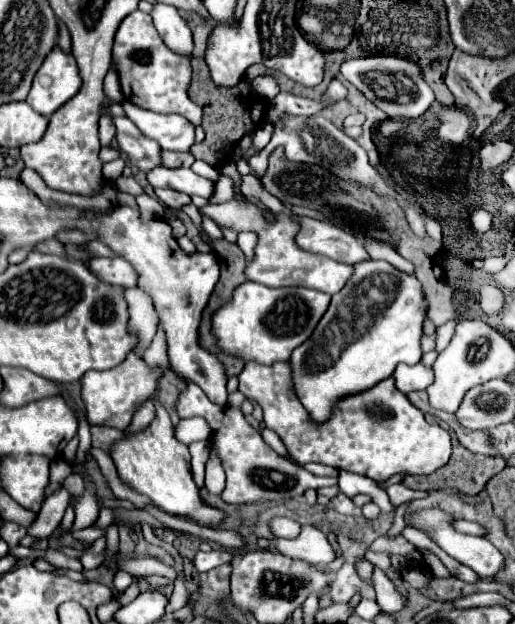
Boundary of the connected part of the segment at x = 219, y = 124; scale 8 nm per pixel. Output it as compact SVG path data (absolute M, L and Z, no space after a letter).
M192 58L192 82L188 86L188 96L192 98L192 102L200 104L200 108L204 108L204 120L202 120L202 128L206 132L206 138L200 146L192 146L192 154L198 160L204 160L212 166L216 166L220 160L228 158L228 152L234 144L240 142L240 138L246 132L256 130L256 126L262 122L266 110L268 110L268 102L256 94L250 86L250 80L258 74L266 74L264 66L250 66L246 76L240 80L240 84L236 84L234 88L216 88L216 84L210 78L208 66L204 62L204 58Z

